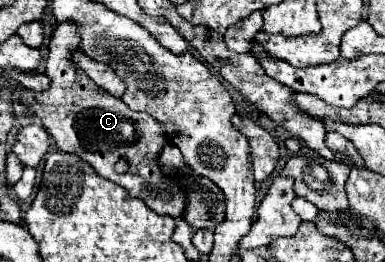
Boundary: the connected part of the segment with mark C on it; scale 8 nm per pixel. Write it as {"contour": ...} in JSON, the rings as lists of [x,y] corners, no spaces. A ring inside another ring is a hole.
{"contour":[[[73,21],[55,23],[45,65],[45,73],[51,77],[51,87],[43,93],[32,94],[32,91],[25,90],[19,99],[31,103],[33,113],[55,139],[59,151],[81,157],[101,177],[125,187],[131,197],[139,197],[155,213],[179,217],[185,209],[185,193],[177,185],[167,183],[157,165],[157,155],[167,143],[165,129],[161,129],[161,125],[157,125],[157,121],[153,121],[153,117],[147,113],[131,111],[121,99],[97,89],[85,77],[85,73],[73,65],[73,53],[81,51],[79,45],[81,41],[77,37],[77,25],[73,25]],[[121,159],[125,159],[129,165],[125,173],[115,171],[115,165]]]}

